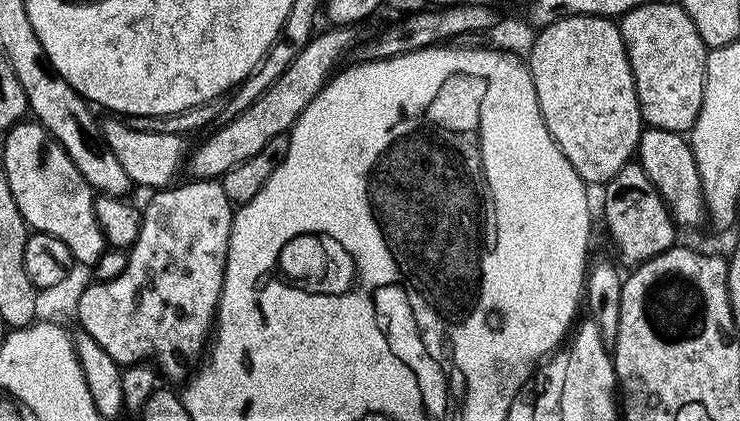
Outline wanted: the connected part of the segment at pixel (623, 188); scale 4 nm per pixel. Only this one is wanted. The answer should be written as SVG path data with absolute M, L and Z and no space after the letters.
M629 162L622 165L618 174L614 174L603 185L604 220L612 240L620 251L622 259L628 266L641 260L649 260L651 256L662 254L677 243L677 221L670 215L669 205L658 189L652 185L646 170L639 162Z

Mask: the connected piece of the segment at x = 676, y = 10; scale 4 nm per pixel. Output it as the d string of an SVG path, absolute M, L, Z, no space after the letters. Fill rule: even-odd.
M642 2L619 17L618 27L628 51L632 77L636 83L636 97L640 103L640 119L647 127L661 128L681 134L695 125L702 106L705 64L708 52L694 22L679 4L648 4Z

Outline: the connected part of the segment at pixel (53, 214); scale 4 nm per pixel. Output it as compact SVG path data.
M38 123L15 124L3 136L2 166L10 182L10 194L14 194L14 202L18 202L18 210L29 229L33 233L52 235L64 243L77 265L94 265L105 253L106 241L96 225L92 187L82 178L78 166L74 166L66 150Z

